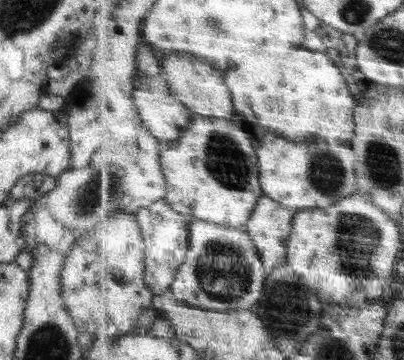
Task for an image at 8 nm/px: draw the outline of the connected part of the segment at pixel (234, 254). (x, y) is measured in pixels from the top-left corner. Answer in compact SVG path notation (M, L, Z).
M197 220L191 224L191 249L171 291L183 303L206 310L252 309L264 296L266 272L259 246L248 228Z

